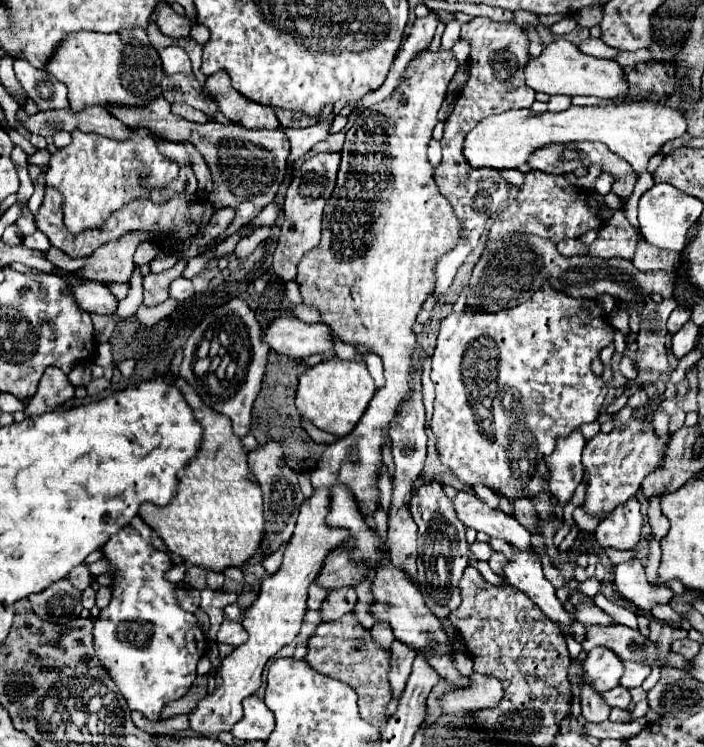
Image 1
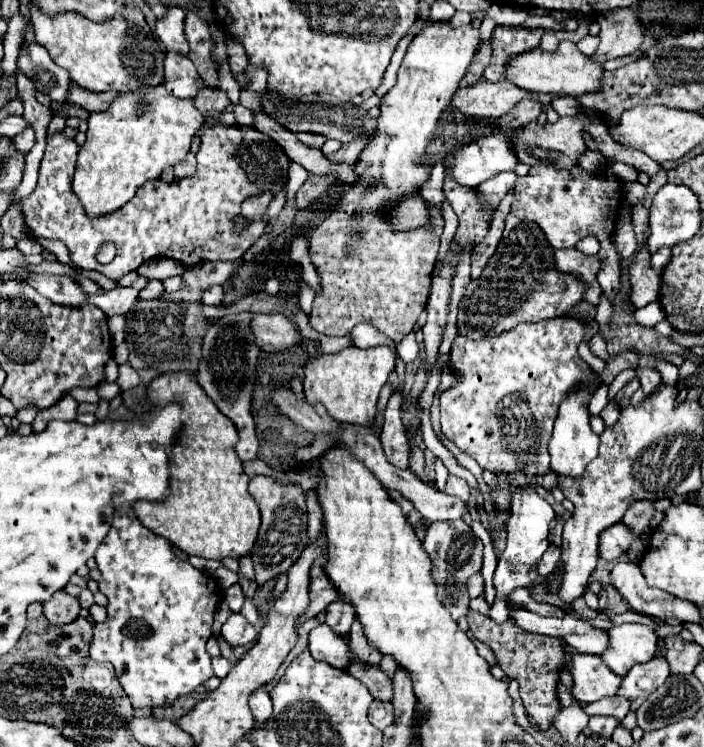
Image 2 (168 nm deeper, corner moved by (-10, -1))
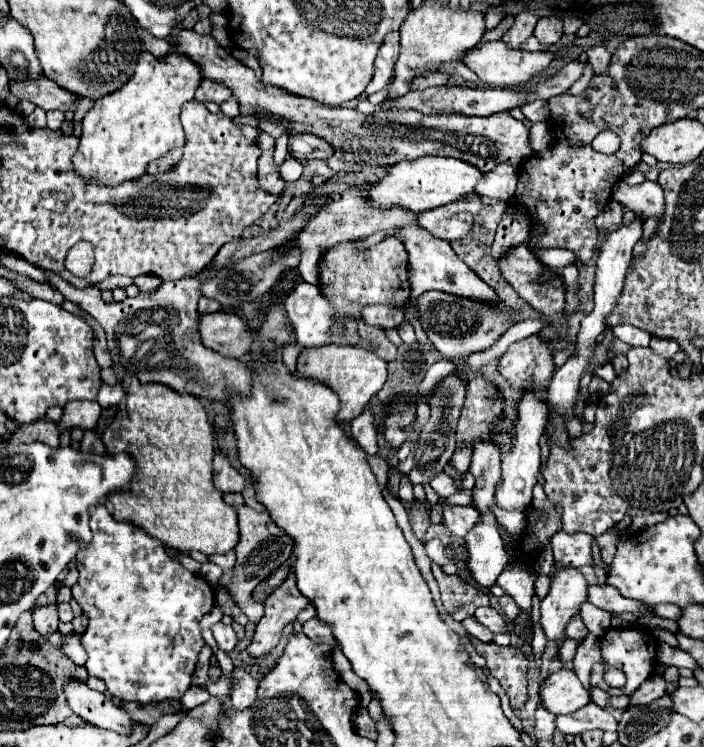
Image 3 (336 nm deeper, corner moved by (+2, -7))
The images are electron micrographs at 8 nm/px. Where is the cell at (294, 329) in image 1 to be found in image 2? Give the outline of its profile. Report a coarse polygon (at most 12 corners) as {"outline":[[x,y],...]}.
{"outline":[[256,314],[256,344],[282,352],[304,342],[282,314]]}

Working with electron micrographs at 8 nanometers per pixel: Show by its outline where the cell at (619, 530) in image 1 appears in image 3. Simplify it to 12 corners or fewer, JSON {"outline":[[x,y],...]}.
{"outline":[[556,532],[554,570],[592,562],[592,536]]}

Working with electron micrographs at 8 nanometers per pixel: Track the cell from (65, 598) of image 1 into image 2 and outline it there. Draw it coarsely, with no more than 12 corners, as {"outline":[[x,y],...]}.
{"outline":[[56,592],[44,602],[44,616],[64,626],[80,616],[76,596]]}

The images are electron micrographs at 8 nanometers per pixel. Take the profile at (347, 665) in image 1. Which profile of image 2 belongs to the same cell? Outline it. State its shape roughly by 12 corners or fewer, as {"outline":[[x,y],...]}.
{"outline":[[380,666],[346,670],[370,690],[374,700],[392,702],[392,680]]}

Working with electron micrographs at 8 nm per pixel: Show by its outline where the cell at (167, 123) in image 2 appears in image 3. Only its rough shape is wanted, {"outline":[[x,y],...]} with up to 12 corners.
{"outline":[[142,52],[96,100],[72,158],[118,186],[184,144],[200,66]]}

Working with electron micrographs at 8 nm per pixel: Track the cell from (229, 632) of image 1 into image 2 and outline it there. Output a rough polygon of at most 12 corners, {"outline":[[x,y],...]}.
{"outline":[[232,614],[220,634],[230,646],[252,644],[258,636],[244,616]]}

